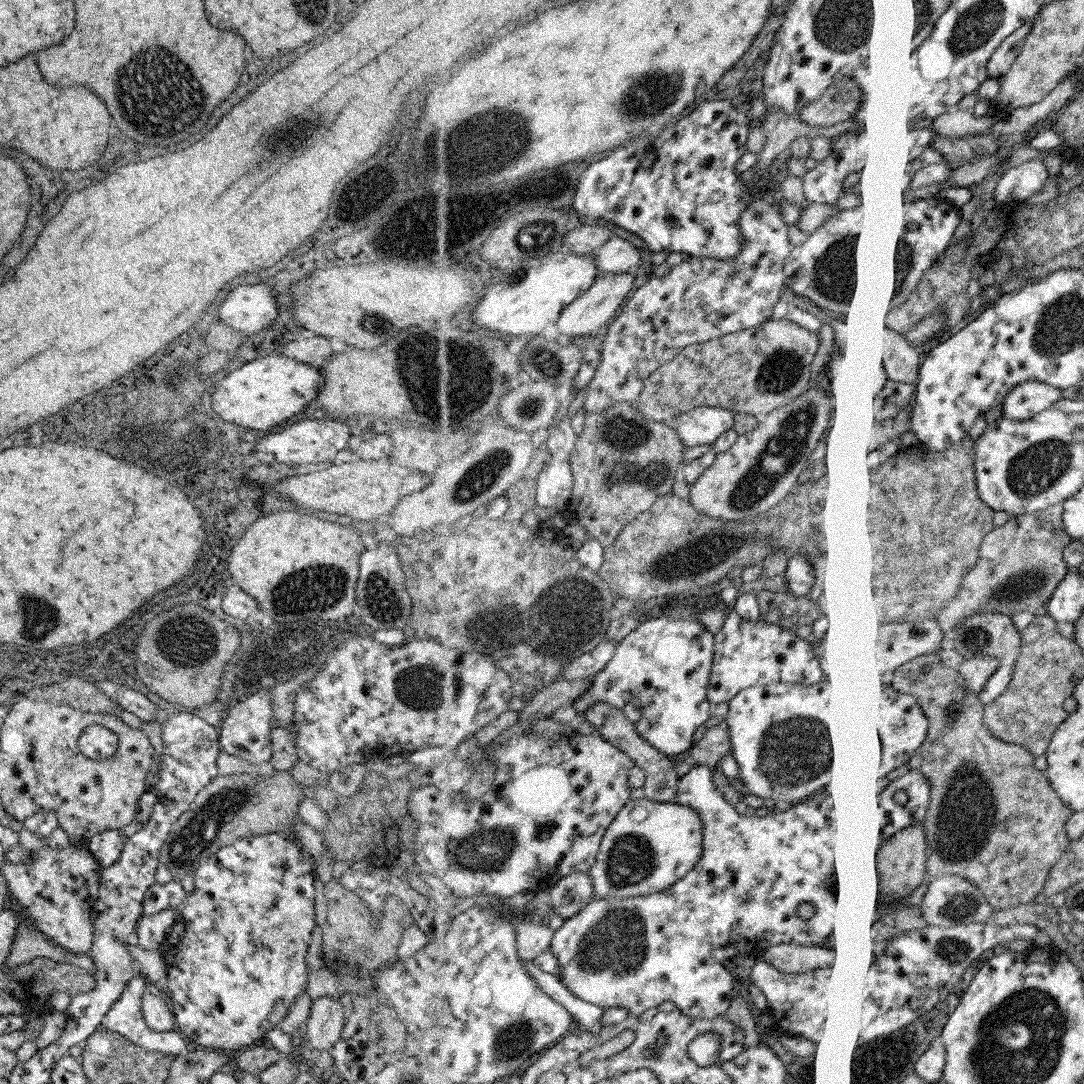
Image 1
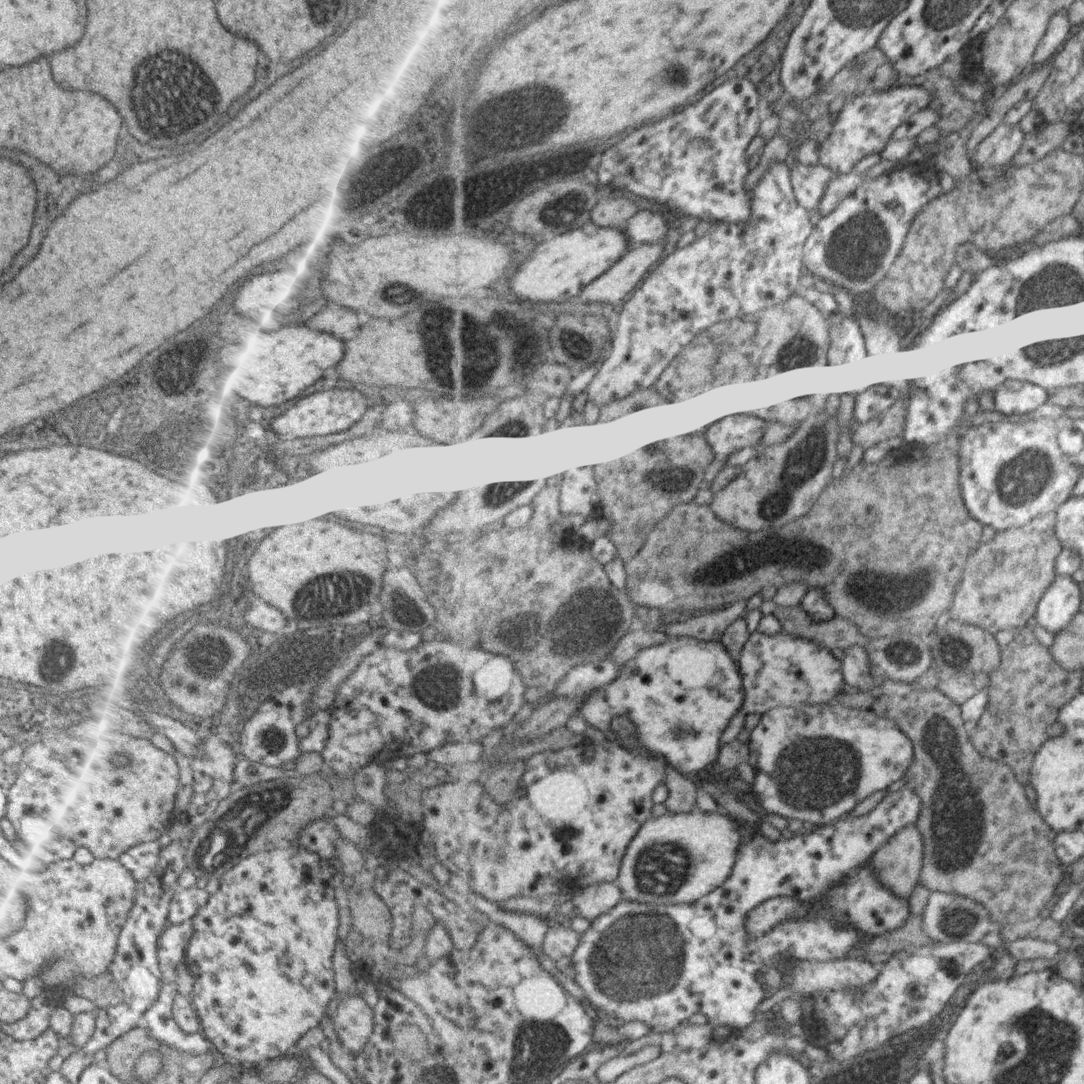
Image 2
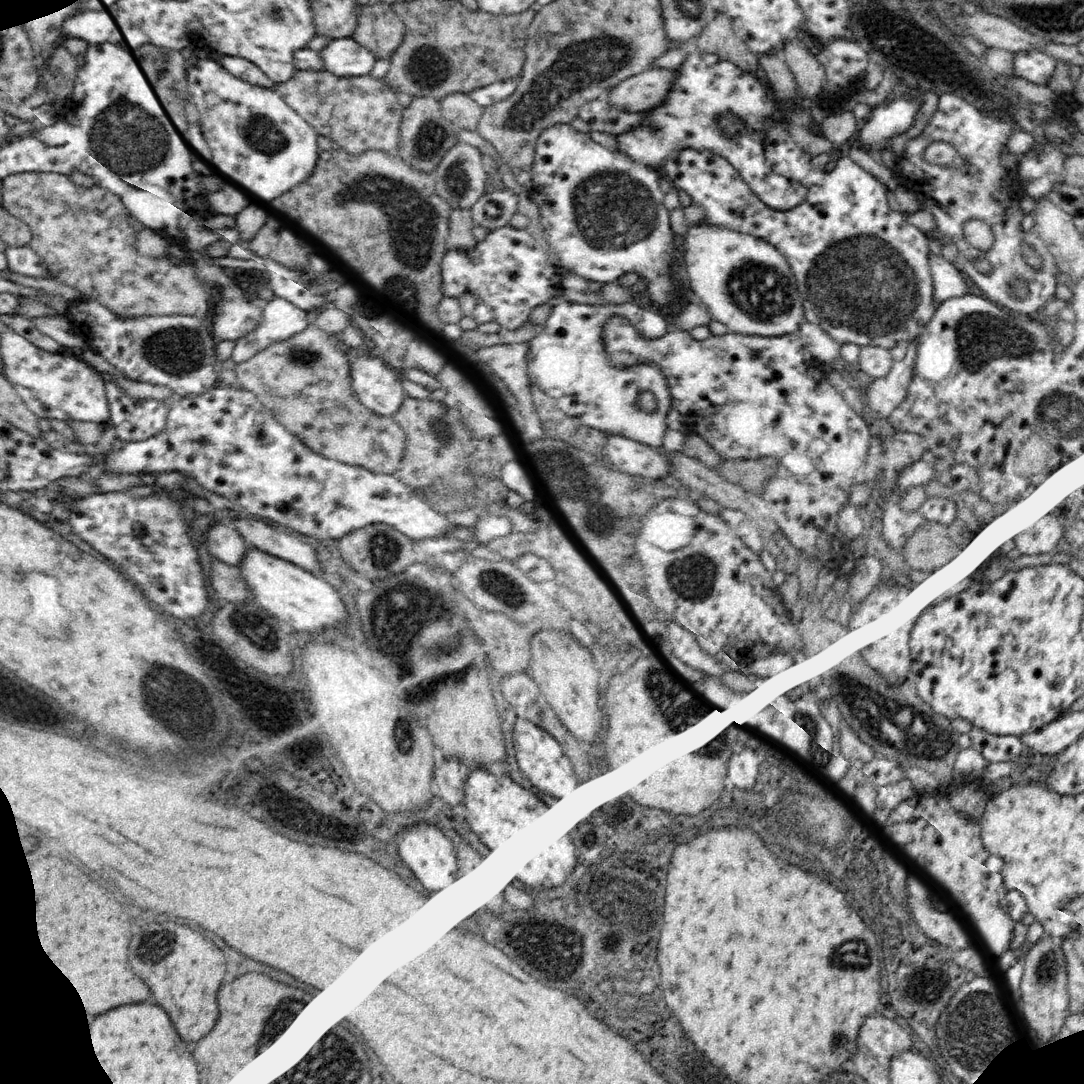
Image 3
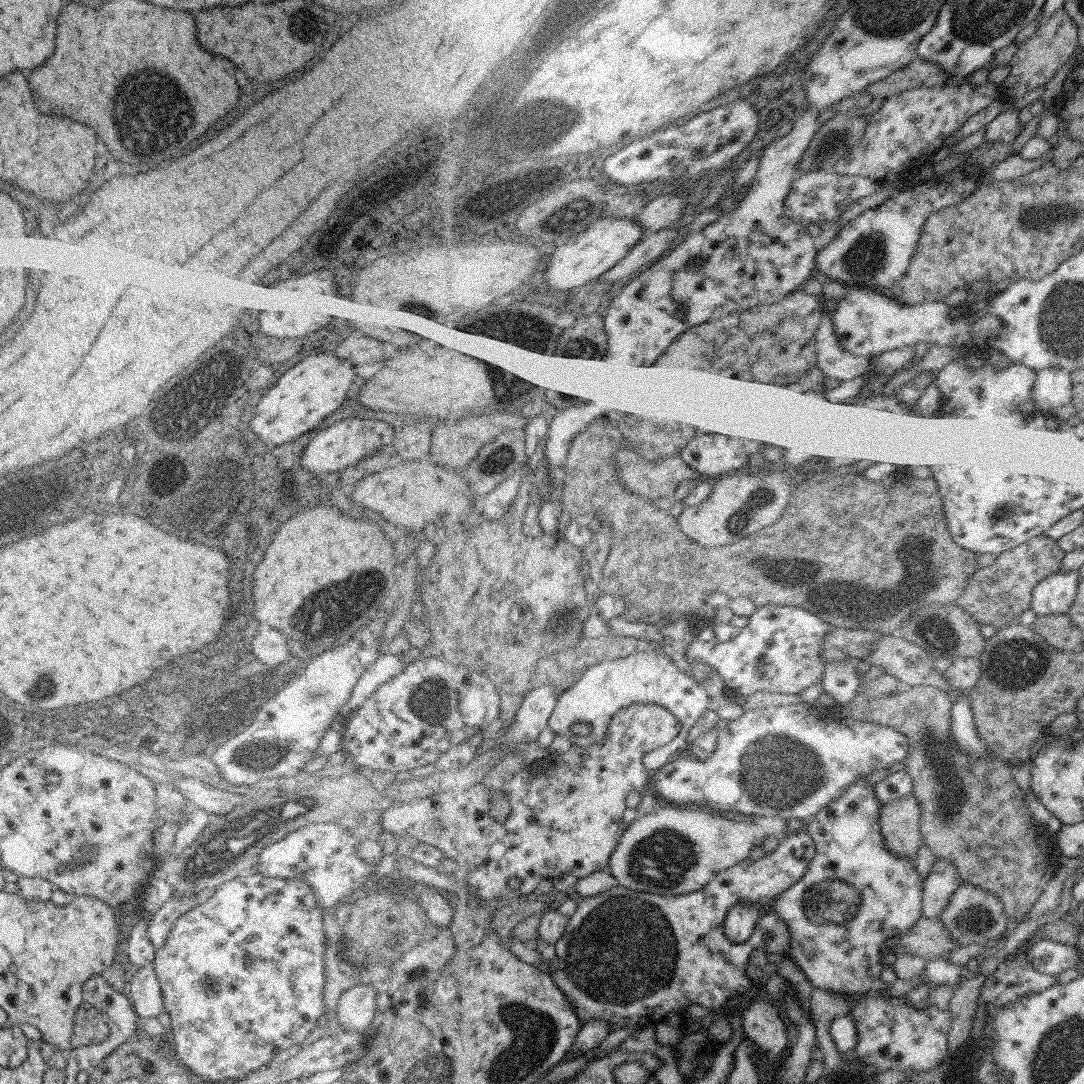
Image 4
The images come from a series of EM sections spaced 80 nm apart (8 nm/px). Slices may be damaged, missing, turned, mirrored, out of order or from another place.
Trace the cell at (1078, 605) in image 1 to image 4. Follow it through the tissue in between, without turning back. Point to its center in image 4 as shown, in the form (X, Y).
(1056, 595)

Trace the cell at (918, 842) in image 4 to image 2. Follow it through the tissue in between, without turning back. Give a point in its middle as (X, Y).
(900, 864)

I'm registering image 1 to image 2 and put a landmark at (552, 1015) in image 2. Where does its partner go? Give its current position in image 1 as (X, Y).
(525, 1007)

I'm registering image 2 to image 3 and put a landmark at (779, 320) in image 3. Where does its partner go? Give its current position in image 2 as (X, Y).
(637, 871)

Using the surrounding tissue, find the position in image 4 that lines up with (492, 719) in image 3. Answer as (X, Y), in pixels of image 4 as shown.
(389, 406)

